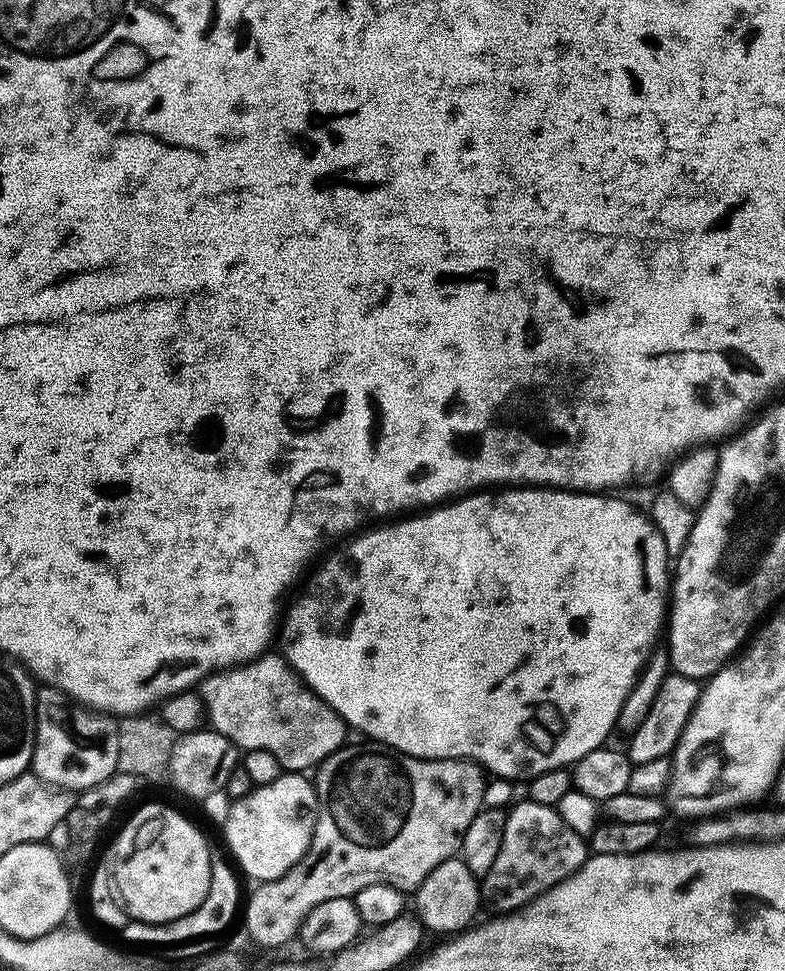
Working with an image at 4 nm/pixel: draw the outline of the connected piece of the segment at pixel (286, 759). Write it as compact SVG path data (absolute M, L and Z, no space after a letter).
M265 654L247 664L221 670L206 677L198 691L204 700L207 719L220 735L231 740L237 749L268 752L288 774L304 774L315 769L321 760L345 747L346 725L294 671L283 655Z

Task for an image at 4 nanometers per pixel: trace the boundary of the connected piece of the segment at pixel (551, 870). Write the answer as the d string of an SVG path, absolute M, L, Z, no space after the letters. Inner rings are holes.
M527 798L513 803L504 821L502 847L494 866L480 880L483 903L493 908L493 913L507 914L532 903L543 892L549 892L566 878L570 878L587 862L590 855L585 837L575 832L561 818L559 811L542 806Z

